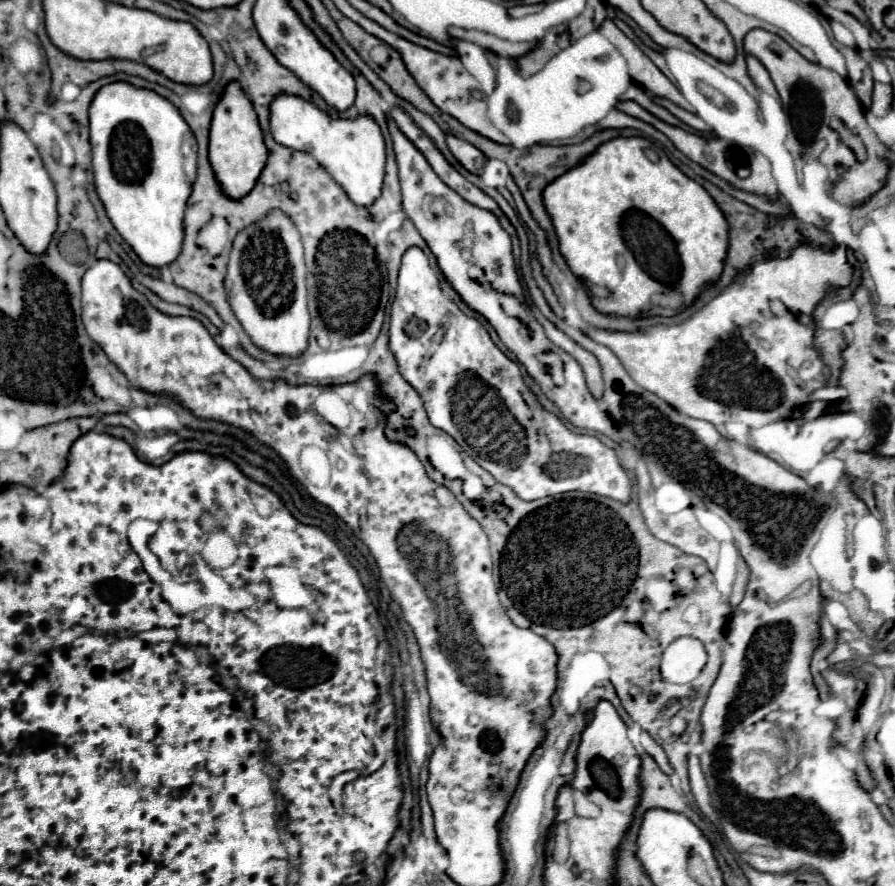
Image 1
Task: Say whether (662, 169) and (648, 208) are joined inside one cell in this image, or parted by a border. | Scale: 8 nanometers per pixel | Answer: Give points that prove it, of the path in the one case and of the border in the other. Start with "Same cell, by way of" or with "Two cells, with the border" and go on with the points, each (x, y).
Same cell, by way of (662, 188)

